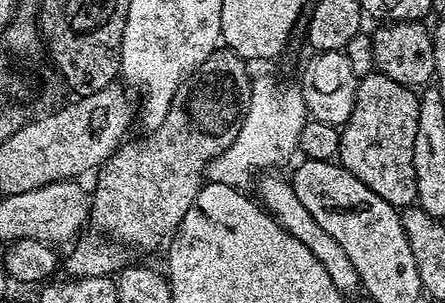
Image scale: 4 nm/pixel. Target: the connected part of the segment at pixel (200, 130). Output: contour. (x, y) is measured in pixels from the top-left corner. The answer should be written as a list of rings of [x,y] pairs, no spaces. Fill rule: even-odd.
[[[216,49],[179,86],[173,97],[173,105],[169,105],[169,113],[165,113],[165,121],[161,121],[157,130],[144,134],[140,143],[124,142],[98,168],[99,180],[95,183],[95,195],[93,191],[91,199],[89,229],[78,236],[67,259],[65,255],[61,263],[61,271],[64,271],[67,279],[114,276],[123,268],[132,266],[138,251],[162,248],[170,240],[185,213],[189,213],[189,205],[193,205],[197,193],[202,189],[212,161],[222,151],[229,149],[229,145],[233,145],[241,129],[243,114],[251,103],[253,75],[247,72],[247,67],[248,60],[240,55],[226,49]]]

